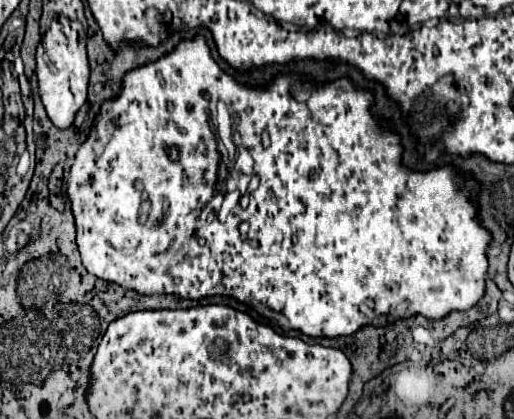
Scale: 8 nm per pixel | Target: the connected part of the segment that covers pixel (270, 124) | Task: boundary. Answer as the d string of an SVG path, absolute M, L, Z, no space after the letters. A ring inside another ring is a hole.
M195 37L195 39L183 39L183 41L181 41L181 43L179 43L179 47L177 47L177 49L175 49L175 51L173 51L173 53L169 53L169 55L165 55L165 57L161 57L161 59L159 59L159 61L157 61L157 63L149 63L149 65L145 65L145 67L139 67L139 69L133 69L133 71L129 71L129 73L127 73L127 75L125 75L125 77L123 77L123 91L121 91L121 93L119 93L119 95L117 95L117 97L115 97L115 99L111 99L111 101L105 101L105 103L103 103L103 107L101 107L101 113L99 113L99 117L97 117L97 119L95 119L95 127L93 127L93 131L91 131L91 135L89 135L89 139L87 139L87 141L85 141L85 143L83 143L83 145L81 145L81 147L79 147L79 151L77 151L77 155L75 155L75 163L73 163L73 167L71 167L71 175L69 175L69 187L67 187L67 195L69 195L69 199L71 199L71 207L73 207L73 215L75 215L75 223L77 223L77 245L79 245L79 253L81 253L81 259L83 259L83 265L85 265L85 267L87 267L87 271L89 271L89 273L93 273L93 275L97 275L97 277L99 277L99 279L105 279L105 281L111 281L111 283L117 283L117 285L121 285L121 287L125 287L125 289L133 289L133 291L137 291L137 293L143 293L143 295L159 295L159 293L179 293L179 295L181 295L181 297L183 297L183 299L203 299L203 297L211 297L211 295L231 295L231 297L235 297L235 299L237 299L237 301L241 301L241 303L247 303L247 305L251 305L251 307L253 307L253 309L255 309L255 311L259 311L259 313L261 313L261 315L263 315L263 317L267 317L267 319L269 319L269 321L273 321L273 313L279 313L279 315L281 315L281 317L283 317L283 321L287 321L287 327L289 327L289 329L297 329L297 331L303 331L303 333L305 333L305 335L309 335L309 337L341 337L341 335L353 335L353 333L355 333L355 331L357 331L357 329L359 329L359 327L363 327L363 325L379 325L379 327L383 327L383 325L389 325L389 323L393 323L393 321L397 321L397 319L403 319L403 317L411 317L411 315L417 315L417 313L419 313L419 315L425 315L425 317L427 317L427 319L441 319L441 315L447 315L447 313L449 313L449 311L467 311L467 309L469 309L469 307L473 307L473 305L475 305L475 303L477 303L477 301L479 301L479 299L481 299L481 295L485 295L485 281L486 281L486 279L485 279L485 278L486 278L486 274L487 274L487 268L488 268L488 260L487 260L487 255L485 255L485 251L487 251L487 247L489 247L489 244L490 244L490 242L491 242L491 235L490 235L490 233L489 233L489 232L488 232L488 231L487 231L487 230L486 230L486 229L485 229L485 228L484 228L484 227L482 227L482 226L481 226L481 224L480 224L480 221L479 221L479 219L478 219L478 217L477 217L477 205L475 205L475 203L474 203L474 202L473 202L473 197L474 197L474 195L475 195L475 194L476 194L476 193L477 193L477 192L478 192L478 191L479 191L479 185L478 185L478 183L477 183L477 182L476 182L476 181L475 181L475 180L473 180L473 179L472 179L472 178L470 178L470 177L469 177L469 176L468 176L468 175L465 175L465 174L462 174L462 173L455 173L455 172L454 172L454 171L453 171L453 167L451 167L451 165L444 165L444 166L443 166L443 167L439 167L439 169L433 169L433 171L427 171L427 173L411 173L411 171L409 171L409 169L407 169L407 167L403 167L403 165L401 165L401 163L399 163L399 159L401 159L401 153L403 153L403 147L401 147L401 145L399 145L399 135L395 135L395 133L391 133L391 131L389 131L389 127L387 127L387 125L383 125L383 123L379 123L379 121L377 121L377 119L373 119L373 115L371 115L371 113L369 113L369 105L371 105L371 103L373 103L373 93L371 93L371 91L359 91L359 89L357 89L357 87L353 87L353 83L351 83L351 81L347 81L347 79L337 79L337 81L331 81L331 83L321 83L321 85L315 85L315 83L303 83L303 81L295 81L295 77L291 77L291 75L281 75L281 77L277 77L277 79L275 79L275 81L271 81L271 83L269 83L269 85L267 85L267 87L263 87L263 89L253 89L253 87L245 87L245 85L239 85L239 83L237 83L237 81L235 81L235 79L233 79L233 77L229 77L229 75L227 75L227 73L225 73L225 71L223 71L223 69L221 69L221 67L219 67L219 65L217 65L217 63L215 63L215 61L213 61L213 57L211 57L211 53L209 53L209 47L207 47L207 43L205 43L205 39L203 39L203 37ZM207 95L211 95L211 97L215 97L215 101L225 101L225 105L227 105L227 109L231 109L231 117L235 117L235 115L237 115L237 117L239 117L239 121L237 121L237 119L233 119L233 125L237 125L237 131L239 131L239 133L241 133L241 139L243 139L243 147L245 147L245 149L247 149L247 151L249 151L249 153L251 153L251 155L253 155L253 159L255 159L255 169L253 169L253 171L255 171L255 175L257 175L257 177L259 177L259 181L261 181L261 183L259 183L259 187L257 187L257 189L255 189L255 191L251 191L251 193L249 193L249 205L247 205L247 207L245 207L245 209L243 209L243 207L241 207L241 205L239 205L239 207L237 207L237 209L233 209L233 215L229 215L229 217L227 217L227 221L229 221L229 225L227 225L227 229L225 229L225 225L223 225L223 227L219 227L219 225L221 225L221 223L219 223L219 221L215 221L215 225L213 225L213 223L211 223L211 227L207 227L207 231L203 231L203 233L201 233L201 237L199 237L199 235L197 235L197 231L201 231L201 227L203 227L203 225L205 225L205 221L209 221L209 219L211 219L211 217L205 217L205 215L207 215L207 213L205 213L205 205L207 205L207 193L209 193L209 191L205 191L205 189L203 189L203 187L205 187L205 184L206 184L206 185L215 185L215 184L216 184L216 182L217 182L217 180L218 180L218 177L217 177L217 176L218 176L218 166L219 166L219 162L220 162L220 155L219 155L219 153L218 153L218 152L217 152L217 149L212 149L212 146L215 146L215 144L216 144L216 143L215 143L215 142L216 142L216 139L215 139L215 136L214 136L214 131L213 131L213 127L212 127L212 125L210 125L210 120L211 120L211 119L210 119L210 116L209 116L209 111L208 111L208 107L209 107L209 99L207 99ZM263 131L267 131L267 133L269 133L269 137L271 137L271 145L269 145L269 147L267 147L267 149L265 149L265 147L263 147L263 143L261 143L261 133L263 133ZM171 145L177 145L177 147L179 147L179 149L181 149L181 155L179 155L179 159L171 159L171 157L169 157L169 155L167 155L167 147L171 147ZM195 193L201 193L201 197L199 197L199 201L197 201L197 203L195 203ZM241 221L247 221L247 223L249 223L249 225L251 225L251 227L249 227L249 241L243 241L243 239L241 239L241 235L239 235L239 223L241 223Z

